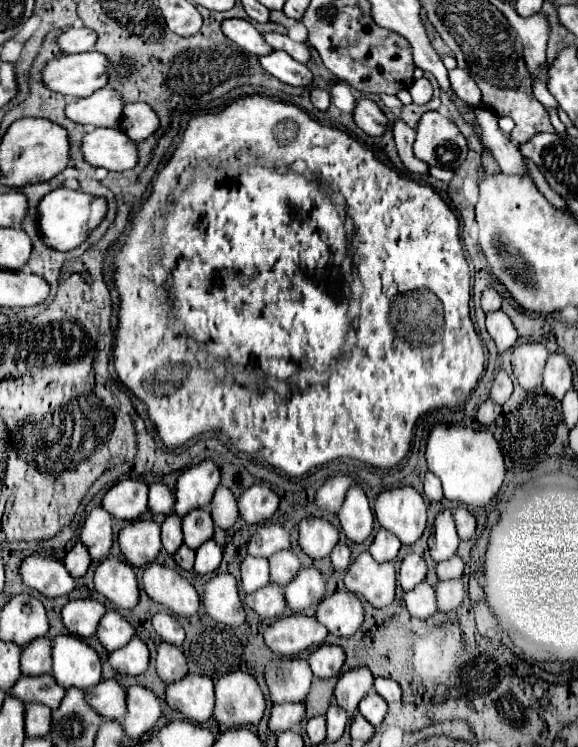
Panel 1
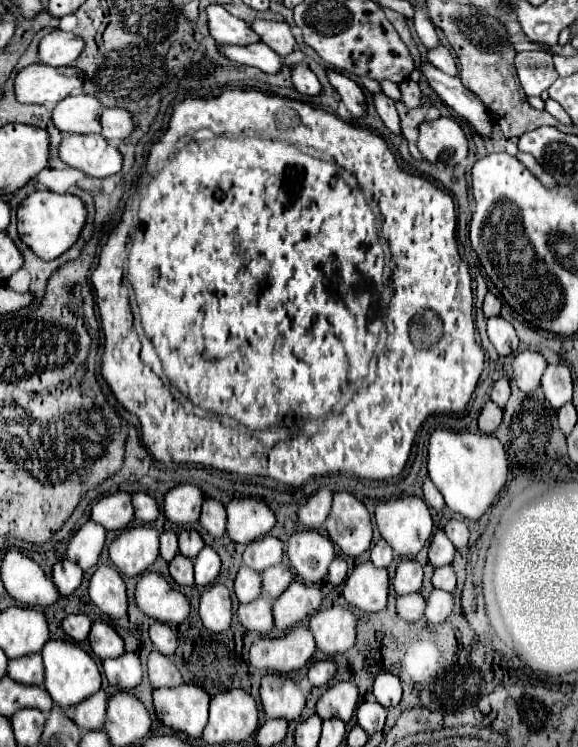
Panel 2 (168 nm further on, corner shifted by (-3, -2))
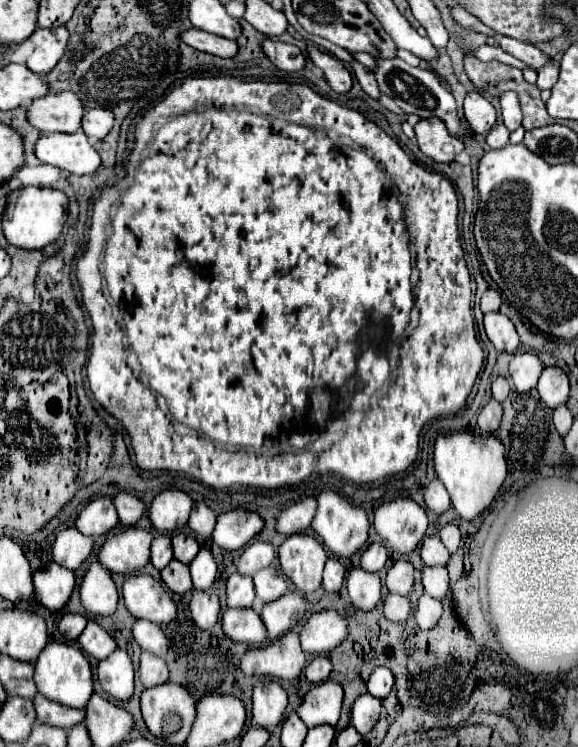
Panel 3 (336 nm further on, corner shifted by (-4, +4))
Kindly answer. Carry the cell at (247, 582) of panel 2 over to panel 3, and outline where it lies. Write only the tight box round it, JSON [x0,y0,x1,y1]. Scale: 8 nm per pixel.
[228,572,254,608]

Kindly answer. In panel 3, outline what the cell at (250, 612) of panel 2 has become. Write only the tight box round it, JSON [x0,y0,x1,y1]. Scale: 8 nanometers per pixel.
[222,608,266,646]

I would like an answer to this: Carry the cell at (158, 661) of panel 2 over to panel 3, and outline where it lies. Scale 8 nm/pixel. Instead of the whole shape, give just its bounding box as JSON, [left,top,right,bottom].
[140,652,170,688]

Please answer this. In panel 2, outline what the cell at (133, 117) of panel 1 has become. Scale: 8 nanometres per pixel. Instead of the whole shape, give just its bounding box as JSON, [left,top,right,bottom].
[101,108,133,140]

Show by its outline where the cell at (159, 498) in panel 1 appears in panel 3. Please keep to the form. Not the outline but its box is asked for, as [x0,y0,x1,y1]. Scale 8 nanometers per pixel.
[114,490,146,526]

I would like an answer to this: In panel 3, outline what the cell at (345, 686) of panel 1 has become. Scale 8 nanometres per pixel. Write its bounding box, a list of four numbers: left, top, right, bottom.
[298,680,344,728]

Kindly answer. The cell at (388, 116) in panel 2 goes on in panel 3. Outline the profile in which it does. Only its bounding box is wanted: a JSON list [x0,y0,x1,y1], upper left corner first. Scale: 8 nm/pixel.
[352,62,380,100]

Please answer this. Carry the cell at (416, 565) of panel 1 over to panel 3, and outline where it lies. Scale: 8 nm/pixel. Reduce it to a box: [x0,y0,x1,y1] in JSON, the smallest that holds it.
[386,560,414,596]

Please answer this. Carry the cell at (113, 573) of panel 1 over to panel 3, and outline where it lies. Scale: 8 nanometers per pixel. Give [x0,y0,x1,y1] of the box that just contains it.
[80,562,118,616]

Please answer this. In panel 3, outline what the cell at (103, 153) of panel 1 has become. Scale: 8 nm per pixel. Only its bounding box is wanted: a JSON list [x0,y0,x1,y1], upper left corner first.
[34,132,102,174]

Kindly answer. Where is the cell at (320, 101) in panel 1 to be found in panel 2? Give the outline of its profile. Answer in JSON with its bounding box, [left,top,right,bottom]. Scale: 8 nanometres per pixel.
[291,62,321,96]

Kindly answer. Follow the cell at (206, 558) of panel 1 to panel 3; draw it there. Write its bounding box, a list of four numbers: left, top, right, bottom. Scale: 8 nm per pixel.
[190,548,216,590]

